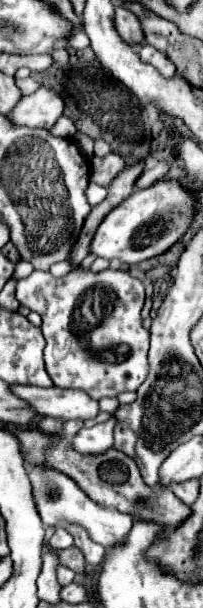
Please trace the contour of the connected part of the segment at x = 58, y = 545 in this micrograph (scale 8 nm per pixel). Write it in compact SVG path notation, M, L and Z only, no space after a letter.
M57 528L57 532L51 536L49 544L55 548L55 550L65 550L65 548L71 548L73 546L73 536L63 530L63 528Z

